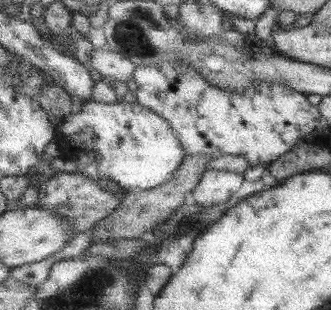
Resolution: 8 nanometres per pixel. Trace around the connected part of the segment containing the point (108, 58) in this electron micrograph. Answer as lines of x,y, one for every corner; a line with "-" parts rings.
110,48
96,50
91,66
93,66
94,73
99,78
107,79
112,83
118,80
123,83
134,80
135,71
138,69
138,66
133,61
122,57

